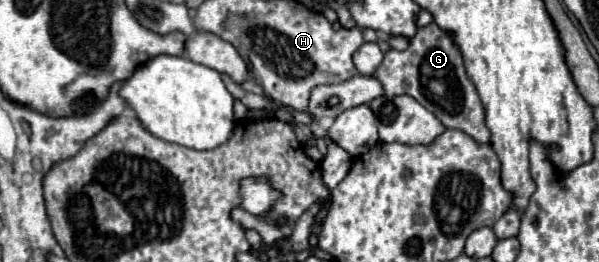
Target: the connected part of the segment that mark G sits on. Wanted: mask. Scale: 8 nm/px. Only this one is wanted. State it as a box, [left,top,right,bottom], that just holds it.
[372,22,490,144]

